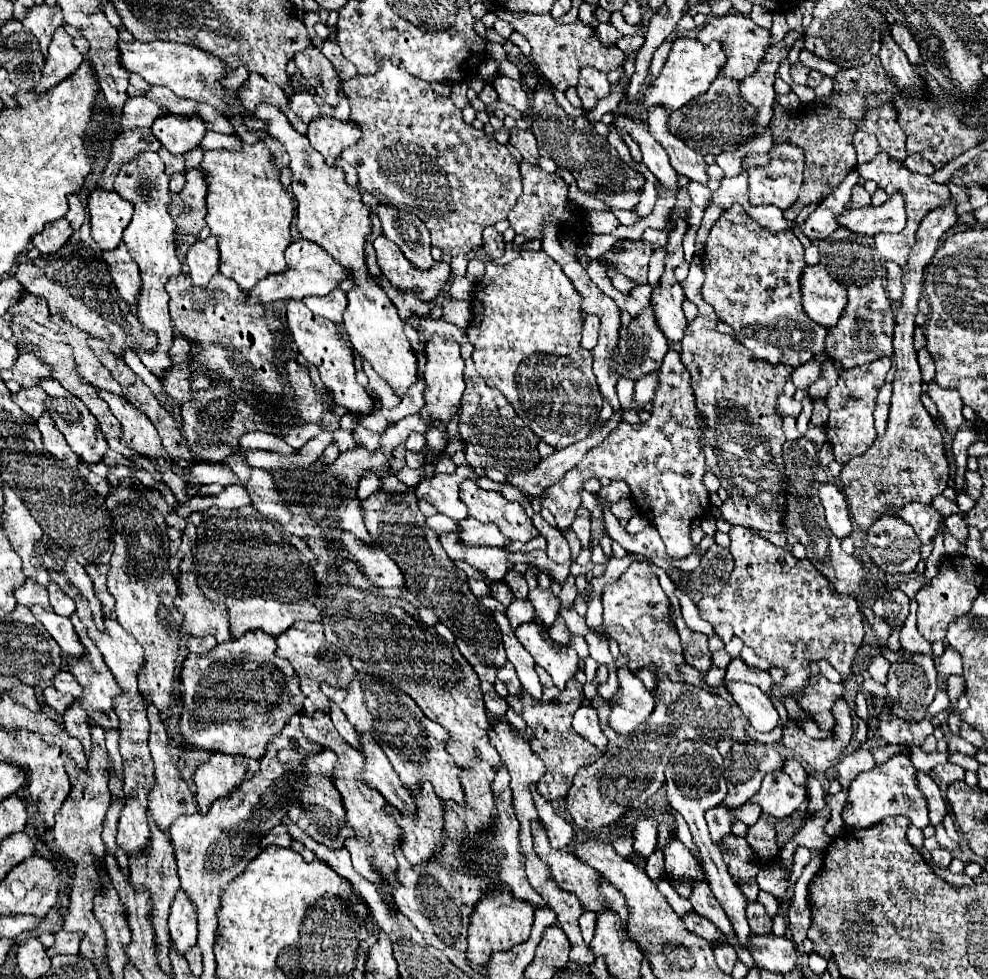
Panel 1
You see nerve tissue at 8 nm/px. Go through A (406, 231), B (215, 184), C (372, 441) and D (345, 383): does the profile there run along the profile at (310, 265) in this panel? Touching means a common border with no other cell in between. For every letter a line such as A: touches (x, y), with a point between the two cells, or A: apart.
A: apart
B: touches (275, 272)
C: apart
D: touches (295, 299)

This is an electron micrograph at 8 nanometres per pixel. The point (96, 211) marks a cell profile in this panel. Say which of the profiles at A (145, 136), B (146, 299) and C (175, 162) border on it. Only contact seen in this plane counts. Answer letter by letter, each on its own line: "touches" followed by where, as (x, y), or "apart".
A: touches (105, 189)
B: touches (132, 214)
C: apart

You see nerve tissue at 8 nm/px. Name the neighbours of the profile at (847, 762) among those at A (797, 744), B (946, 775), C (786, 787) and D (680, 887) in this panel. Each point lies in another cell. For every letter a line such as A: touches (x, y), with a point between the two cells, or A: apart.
A: touches (839, 759)
B: apart
C: apart
D: apart

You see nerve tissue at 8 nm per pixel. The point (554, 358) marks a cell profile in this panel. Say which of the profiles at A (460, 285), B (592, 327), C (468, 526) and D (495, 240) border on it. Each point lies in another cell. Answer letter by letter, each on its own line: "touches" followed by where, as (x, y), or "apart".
A: touches (472, 292)
B: touches (581, 336)
C: apart
D: touches (485, 253)

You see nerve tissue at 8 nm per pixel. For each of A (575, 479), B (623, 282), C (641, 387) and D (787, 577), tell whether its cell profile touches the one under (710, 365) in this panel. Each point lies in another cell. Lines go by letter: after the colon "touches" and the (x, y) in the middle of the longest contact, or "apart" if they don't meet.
A: touches (695, 411)
B: apart
C: apart
D: touches (742, 525)

